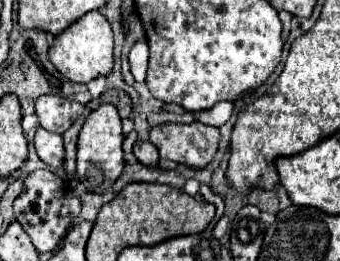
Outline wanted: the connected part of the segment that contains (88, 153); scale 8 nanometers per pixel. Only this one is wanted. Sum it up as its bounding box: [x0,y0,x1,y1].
[77,103,125,191]

